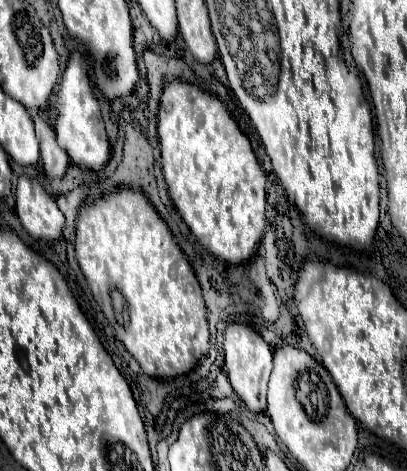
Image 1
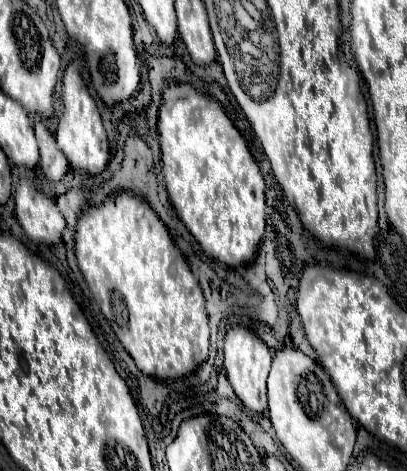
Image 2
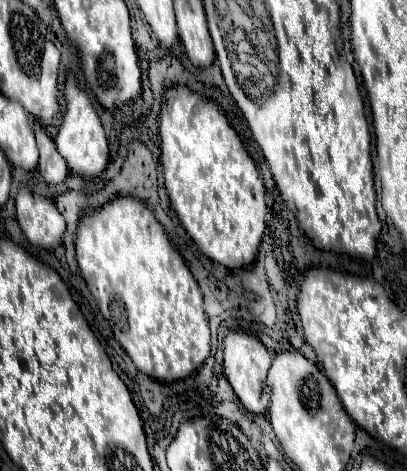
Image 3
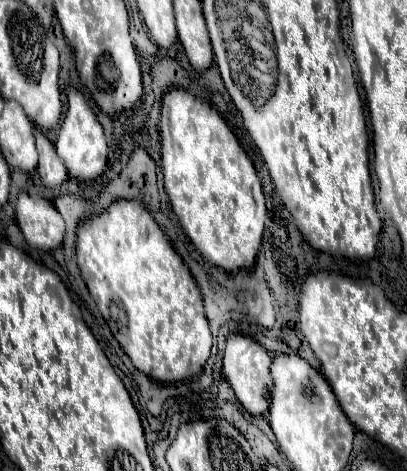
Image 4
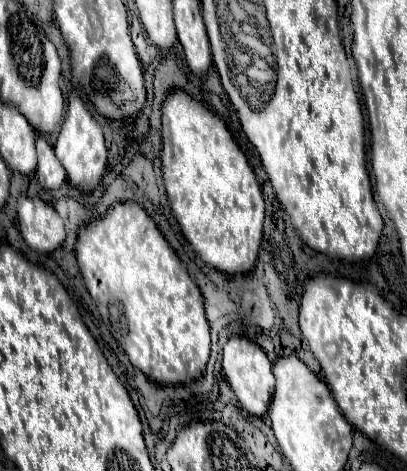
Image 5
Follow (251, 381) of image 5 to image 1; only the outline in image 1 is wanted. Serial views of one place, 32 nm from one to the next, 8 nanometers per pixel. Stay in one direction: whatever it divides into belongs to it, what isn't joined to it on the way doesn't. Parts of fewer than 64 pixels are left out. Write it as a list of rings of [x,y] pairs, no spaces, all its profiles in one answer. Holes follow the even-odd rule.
[[[228,324],[224,330],[224,370],[234,392],[252,412],[266,410],[266,384],[272,370],[272,350],[262,340],[258,332],[254,332],[246,324]]]

